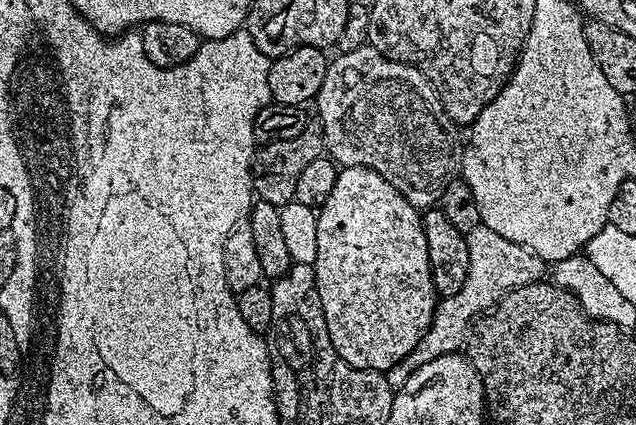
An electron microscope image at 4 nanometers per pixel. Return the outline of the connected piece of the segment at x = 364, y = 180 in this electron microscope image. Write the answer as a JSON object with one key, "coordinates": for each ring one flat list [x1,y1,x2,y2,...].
{"coordinates":[[362,166,341,167,336,174,330,198,317,211,318,254,316,285,326,318,326,330,334,350,352,368,387,373,426,334,436,313,438,297,430,274,430,254,426,250,426,234,421,213,406,202,382,174]]}

